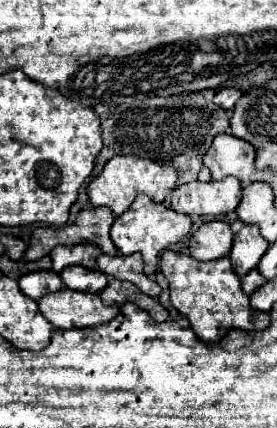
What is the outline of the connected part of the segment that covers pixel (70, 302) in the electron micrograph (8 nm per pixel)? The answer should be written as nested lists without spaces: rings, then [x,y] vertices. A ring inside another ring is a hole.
[[[61,288],[61,292],[47,294],[39,300],[39,310],[53,322],[55,328],[71,326],[99,326],[107,324],[119,312],[119,306],[105,306],[97,294],[75,292]]]

